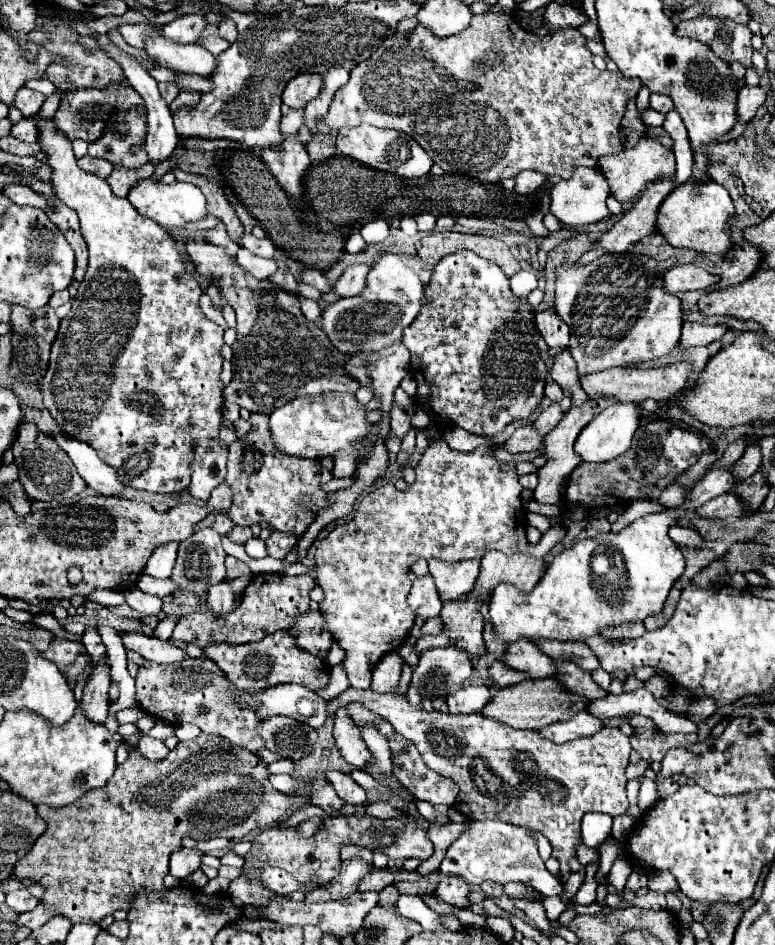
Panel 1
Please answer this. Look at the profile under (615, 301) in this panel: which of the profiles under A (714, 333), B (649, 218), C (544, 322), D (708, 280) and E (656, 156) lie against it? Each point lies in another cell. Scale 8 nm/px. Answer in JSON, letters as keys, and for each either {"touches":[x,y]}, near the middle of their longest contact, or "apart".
{"A":{"touches":[680,333]},"B":{"touches":[615,253]},"C":{"touches":[565,324]},"D":{"touches":[664,288]},"E":"apart"}

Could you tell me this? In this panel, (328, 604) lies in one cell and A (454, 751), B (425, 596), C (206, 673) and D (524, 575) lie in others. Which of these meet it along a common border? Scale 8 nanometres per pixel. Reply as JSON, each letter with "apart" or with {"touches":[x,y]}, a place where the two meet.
{"A":{"touches":[358,689]},"B":{"touches":[407,601]},"C":"apart","D":{"touches":[511,554]}}

